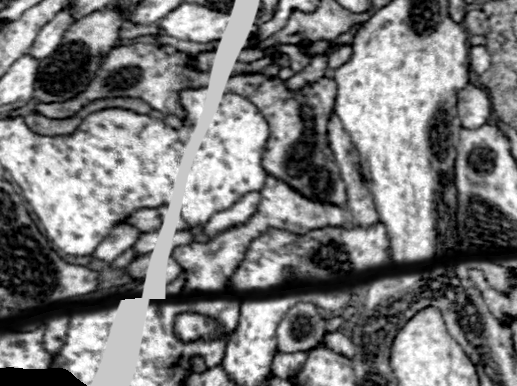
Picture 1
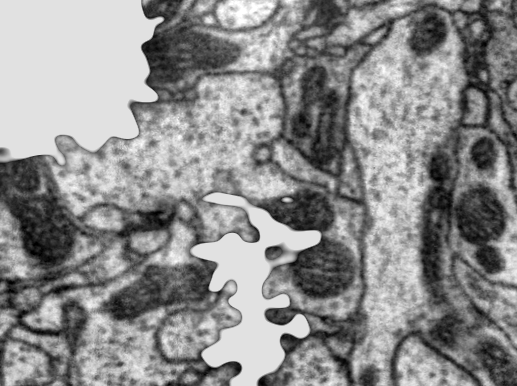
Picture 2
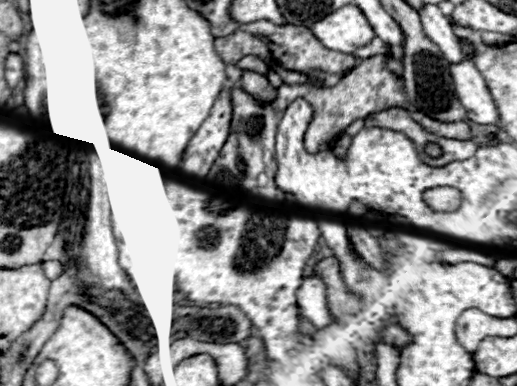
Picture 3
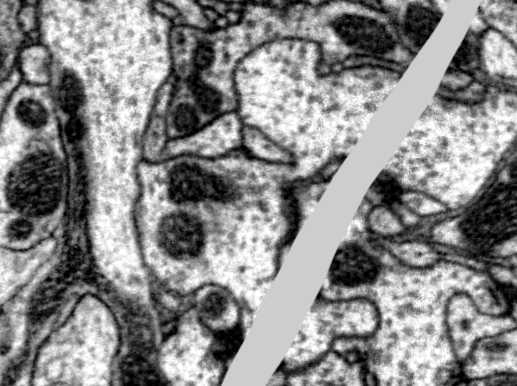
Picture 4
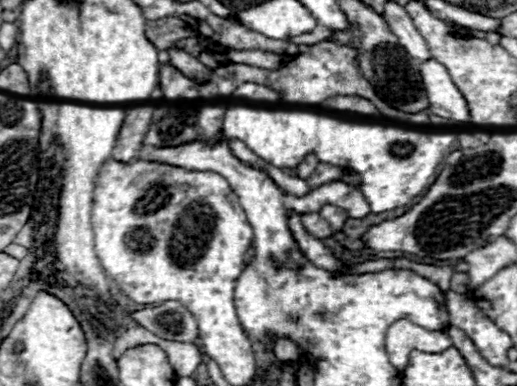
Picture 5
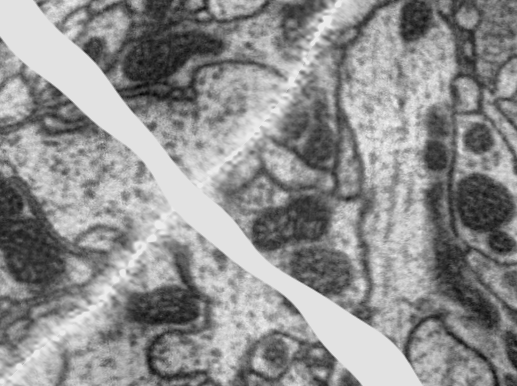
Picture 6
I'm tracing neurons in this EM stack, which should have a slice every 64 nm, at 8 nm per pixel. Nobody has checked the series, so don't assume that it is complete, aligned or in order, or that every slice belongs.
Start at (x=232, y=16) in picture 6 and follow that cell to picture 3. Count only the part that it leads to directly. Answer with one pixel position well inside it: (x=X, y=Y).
(x=349, y=29)

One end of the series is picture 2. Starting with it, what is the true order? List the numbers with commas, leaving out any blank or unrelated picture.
2, 6, 4, 1, 5, 3

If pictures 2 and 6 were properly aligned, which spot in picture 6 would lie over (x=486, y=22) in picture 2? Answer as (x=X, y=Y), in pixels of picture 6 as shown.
(x=469, y=13)

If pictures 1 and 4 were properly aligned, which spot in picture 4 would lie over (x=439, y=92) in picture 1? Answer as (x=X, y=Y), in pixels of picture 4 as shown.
(x=66, y=46)

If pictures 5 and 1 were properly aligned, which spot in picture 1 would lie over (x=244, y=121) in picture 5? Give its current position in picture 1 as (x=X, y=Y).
(x=241, y=174)

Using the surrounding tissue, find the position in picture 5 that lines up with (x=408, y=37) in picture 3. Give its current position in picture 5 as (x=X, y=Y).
(x=363, y=28)

